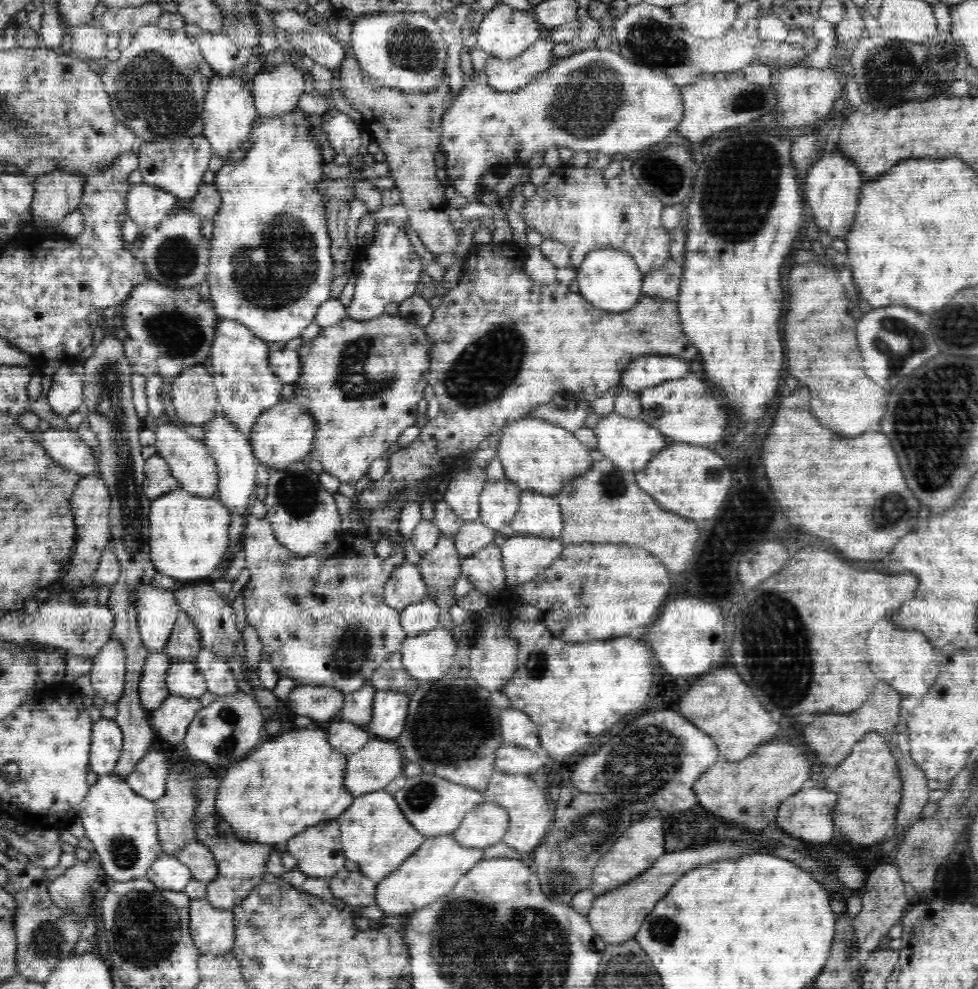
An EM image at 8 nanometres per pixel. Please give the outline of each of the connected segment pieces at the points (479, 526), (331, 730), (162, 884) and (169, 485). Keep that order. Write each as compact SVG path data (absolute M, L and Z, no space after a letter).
M477 519L464 522L453 541L458 555L463 559L476 554L484 546L490 546L494 543L494 538L496 538L496 531Z
M335 720L326 731L328 740L332 740L331 747L336 752L343 753L344 755L351 755L354 752L358 752L370 740L367 728L356 726L345 720Z
M160 852L149 870L147 879L156 884L156 887L174 892L184 892L193 875L191 871L180 863L176 857Z
M159 454L145 460L143 493L153 501L164 493L172 492L179 486L172 476L168 462Z

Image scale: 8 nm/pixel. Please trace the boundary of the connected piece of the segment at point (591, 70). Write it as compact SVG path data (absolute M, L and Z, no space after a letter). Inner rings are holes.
M594 47L567 57L556 58L547 71L537 75L536 80L514 92L498 92L487 83L486 76L482 71L474 71L473 77L470 80L465 80L464 78L463 82L462 88L457 93L452 92L450 107L444 111L441 120L440 150L444 152L446 158L446 178L441 181L441 186L447 188L447 194L453 198L453 201L457 200L467 204L481 202L480 198L483 191L480 186L480 178L486 174L486 170L490 170L490 168L492 169L496 165L526 165L536 152L546 152L552 146L556 146L558 149L570 148L570 150L574 150L575 152L611 154L615 157L618 156L618 152L628 154L634 148L636 150L644 150L644 148L648 148L648 146L652 146L652 144L664 140L666 136L675 133L684 114L681 87L674 85L668 75L658 71L658 69L650 69L644 64L634 64L632 61L624 58L614 47L605 50L604 48Z

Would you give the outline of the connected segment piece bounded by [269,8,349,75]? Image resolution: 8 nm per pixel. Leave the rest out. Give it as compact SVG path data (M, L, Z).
M284 8L284 12L270 9L269 12L274 24L285 30L294 48L304 51L315 64L331 70L334 75L340 73L349 52L326 29L317 26L310 13L302 15L292 8Z

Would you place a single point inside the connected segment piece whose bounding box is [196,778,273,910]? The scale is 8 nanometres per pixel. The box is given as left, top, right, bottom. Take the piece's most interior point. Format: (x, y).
(241, 865)

